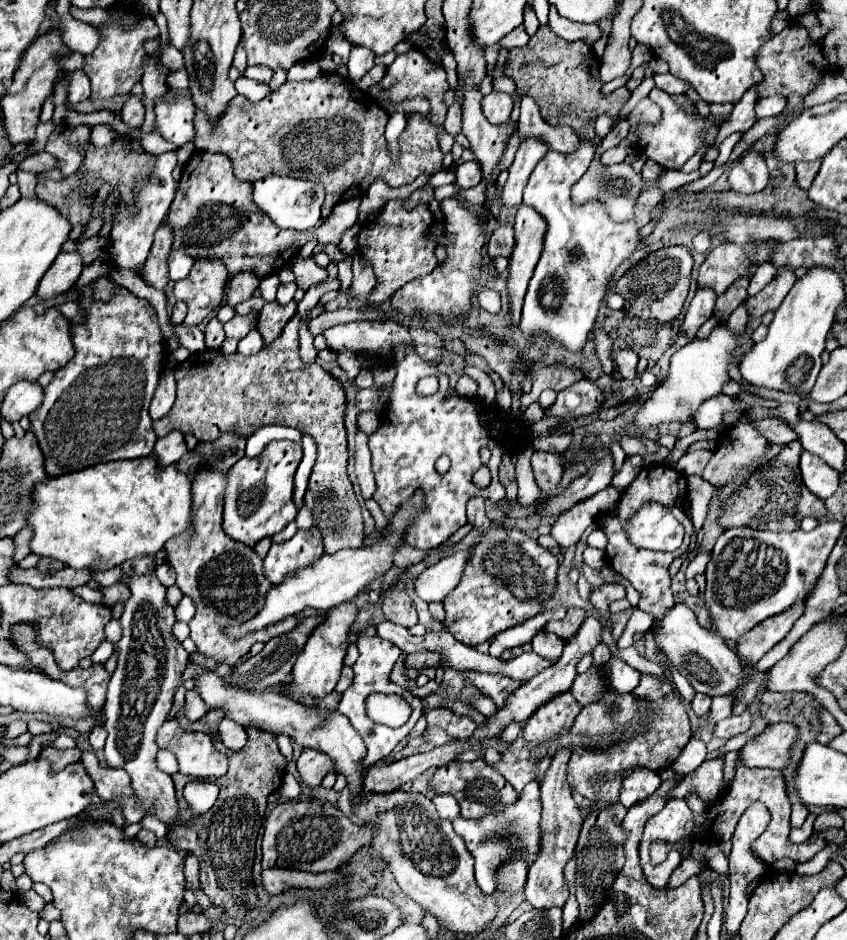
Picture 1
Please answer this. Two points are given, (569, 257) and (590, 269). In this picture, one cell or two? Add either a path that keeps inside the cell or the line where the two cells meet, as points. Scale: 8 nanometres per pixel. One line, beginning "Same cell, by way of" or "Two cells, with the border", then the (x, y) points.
Same cell, by way of (580, 262)

